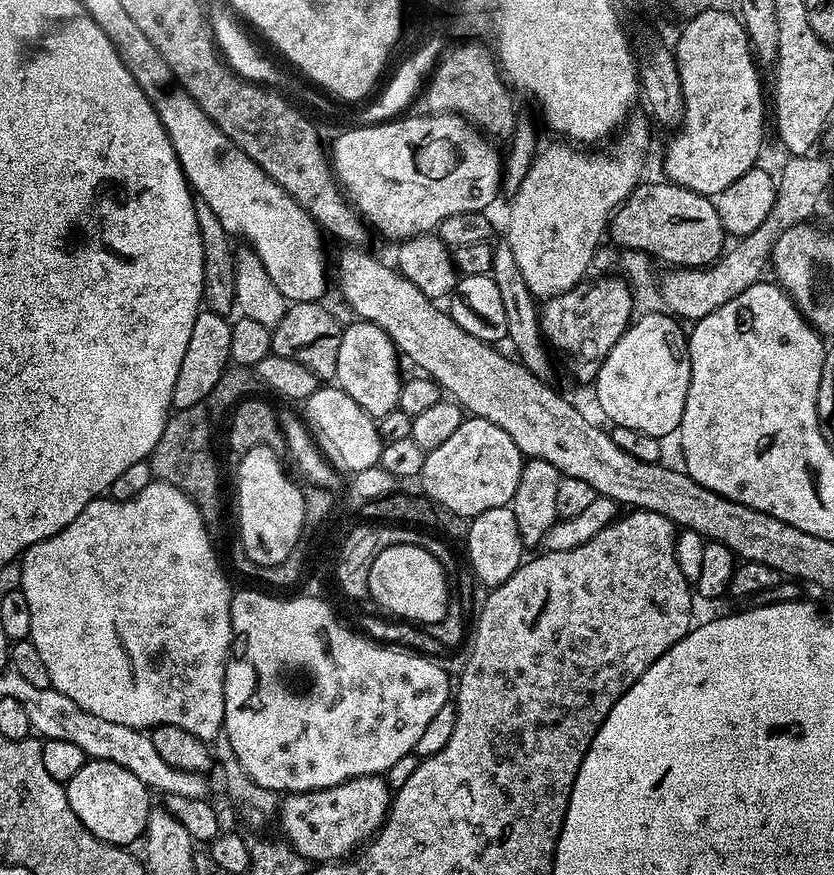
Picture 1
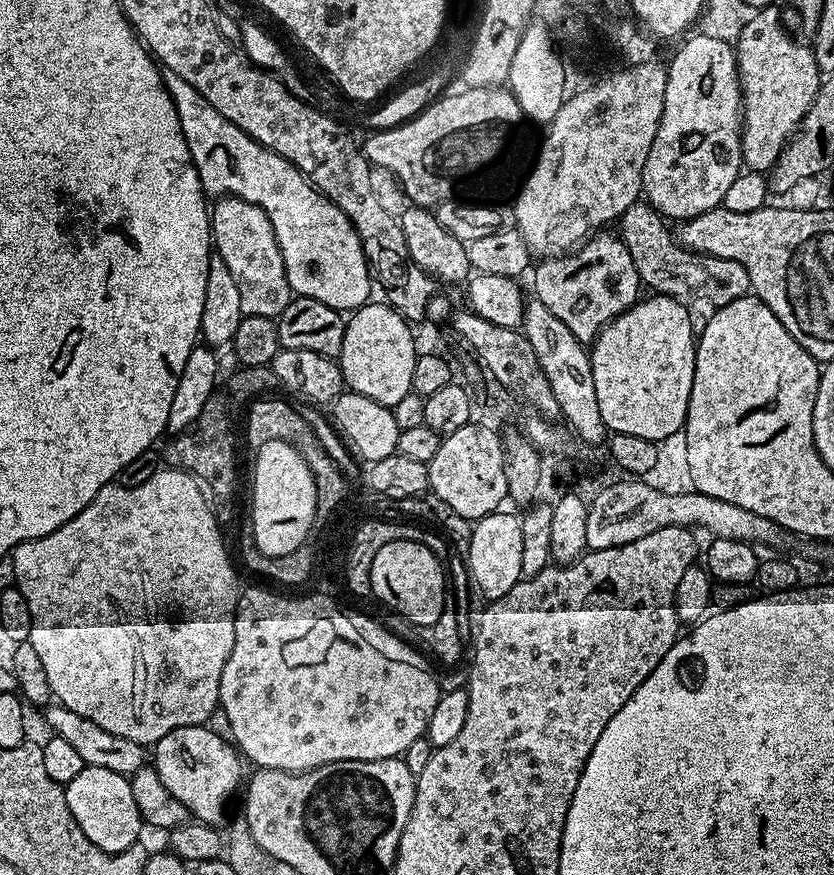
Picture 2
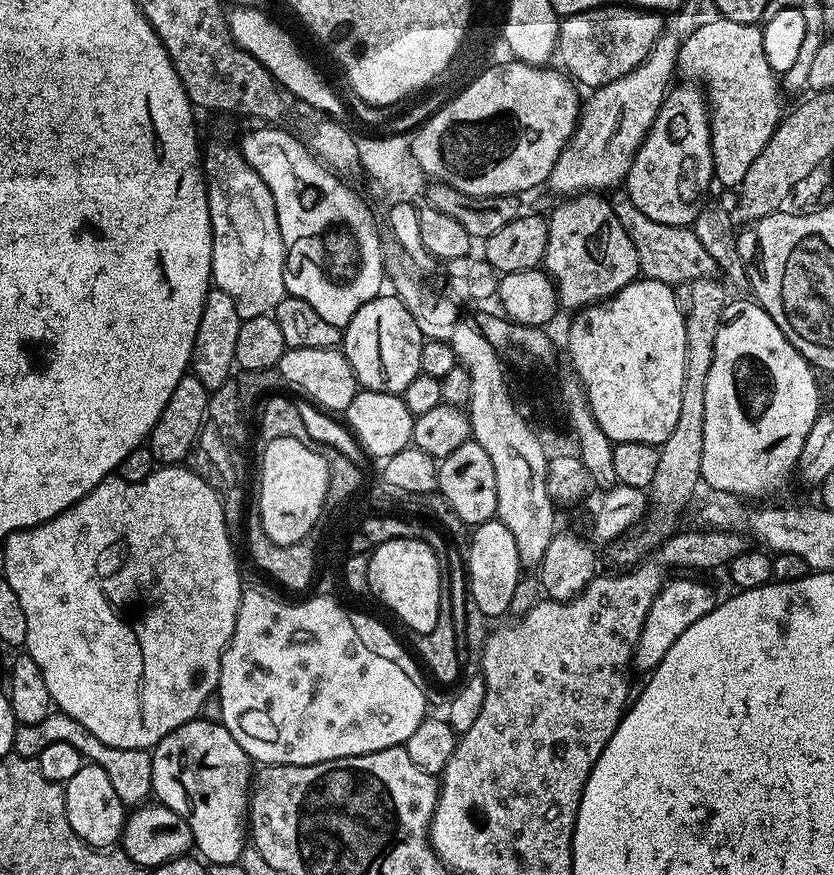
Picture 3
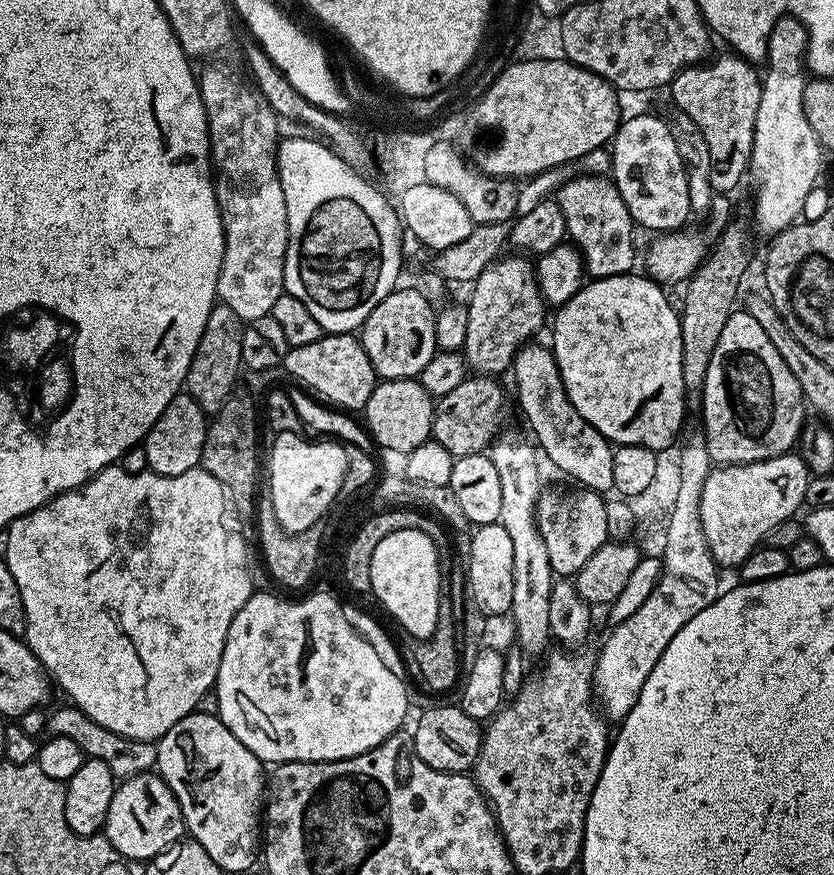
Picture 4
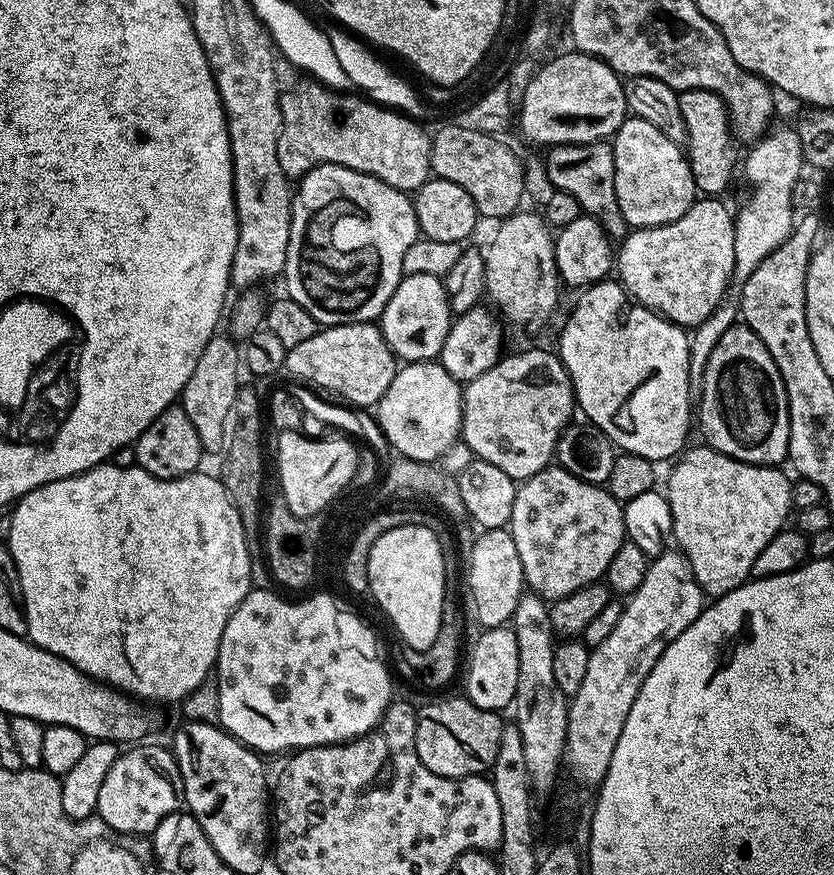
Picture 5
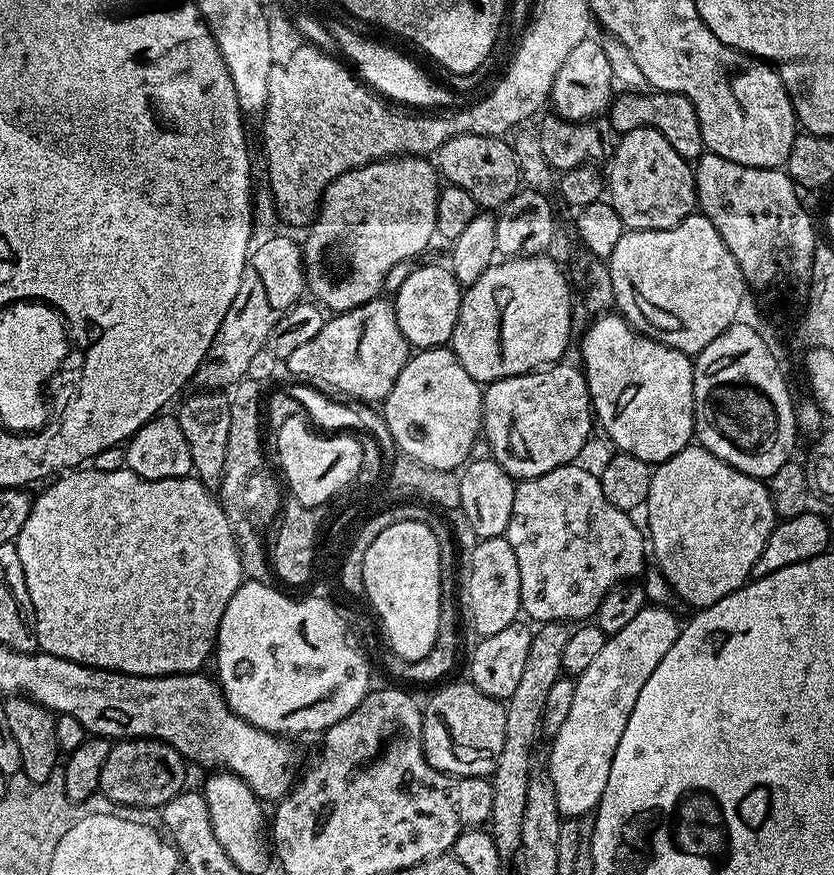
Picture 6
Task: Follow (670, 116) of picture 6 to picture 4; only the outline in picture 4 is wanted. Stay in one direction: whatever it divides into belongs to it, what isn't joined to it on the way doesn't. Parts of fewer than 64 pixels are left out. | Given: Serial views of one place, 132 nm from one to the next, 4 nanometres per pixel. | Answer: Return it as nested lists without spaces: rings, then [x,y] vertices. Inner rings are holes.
[[[728,55],[683,68],[670,85],[671,103],[681,108],[706,138],[706,146],[710,150],[710,186],[716,194],[732,194],[748,172],[762,83],[749,61],[742,56]]]

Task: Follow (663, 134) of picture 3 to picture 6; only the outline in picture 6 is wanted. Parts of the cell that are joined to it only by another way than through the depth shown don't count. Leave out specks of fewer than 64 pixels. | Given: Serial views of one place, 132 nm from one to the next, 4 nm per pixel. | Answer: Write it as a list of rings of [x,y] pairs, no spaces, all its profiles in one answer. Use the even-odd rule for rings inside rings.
[[[653,128],[623,133],[611,153],[612,169],[606,172],[606,192],[625,229],[666,230],[693,215],[697,207],[694,168]]]

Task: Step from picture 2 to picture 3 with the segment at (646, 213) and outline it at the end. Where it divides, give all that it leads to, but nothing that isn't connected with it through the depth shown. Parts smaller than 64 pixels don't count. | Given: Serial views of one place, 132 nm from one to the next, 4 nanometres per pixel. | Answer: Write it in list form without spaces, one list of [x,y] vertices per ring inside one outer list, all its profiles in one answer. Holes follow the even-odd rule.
[[[618,186],[608,195],[611,210],[618,217],[623,230],[629,235],[638,253],[641,275],[648,280],[660,281],[672,287],[680,284],[691,284],[695,280],[709,279],[717,273],[714,258],[697,238],[696,232],[687,225],[682,227],[668,226],[666,223],[654,222],[643,214],[630,200],[625,187]]]

